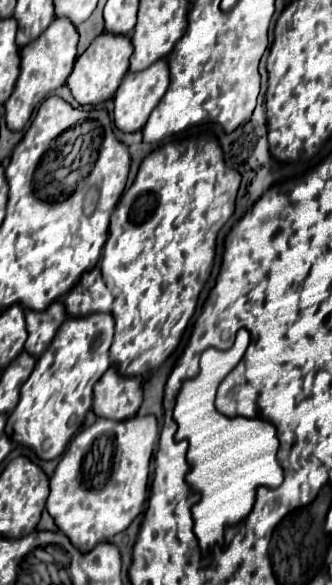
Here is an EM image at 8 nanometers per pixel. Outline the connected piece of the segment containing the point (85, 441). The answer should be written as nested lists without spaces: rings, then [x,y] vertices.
[[[137,415],[125,421],[97,419],[73,437],[51,477],[47,511],[59,531],[65,533],[81,553],[89,553],[99,541],[111,541],[143,511],[149,463],[157,439],[159,425],[155,415]]]

